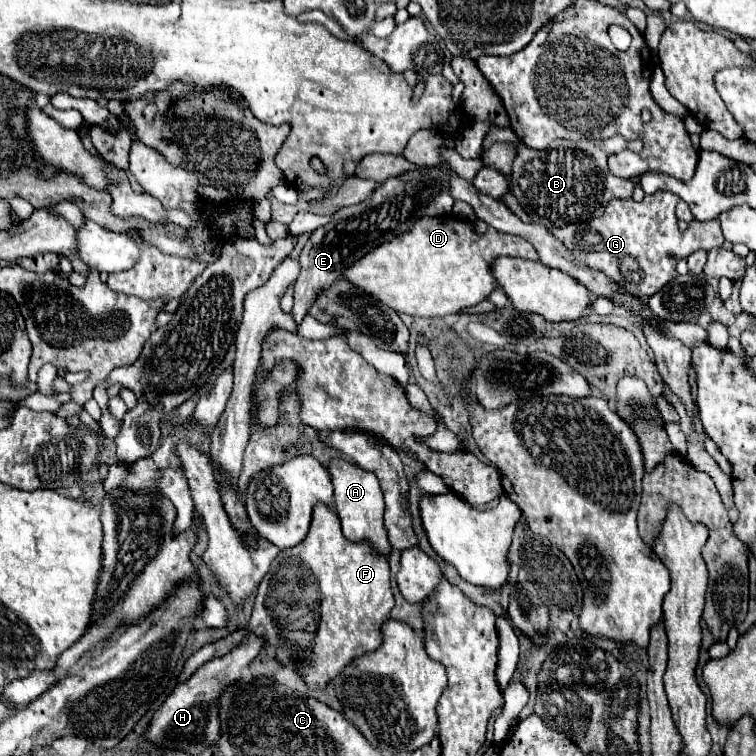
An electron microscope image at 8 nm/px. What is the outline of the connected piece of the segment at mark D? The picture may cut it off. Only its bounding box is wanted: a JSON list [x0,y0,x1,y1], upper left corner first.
[344,217,538,317]

